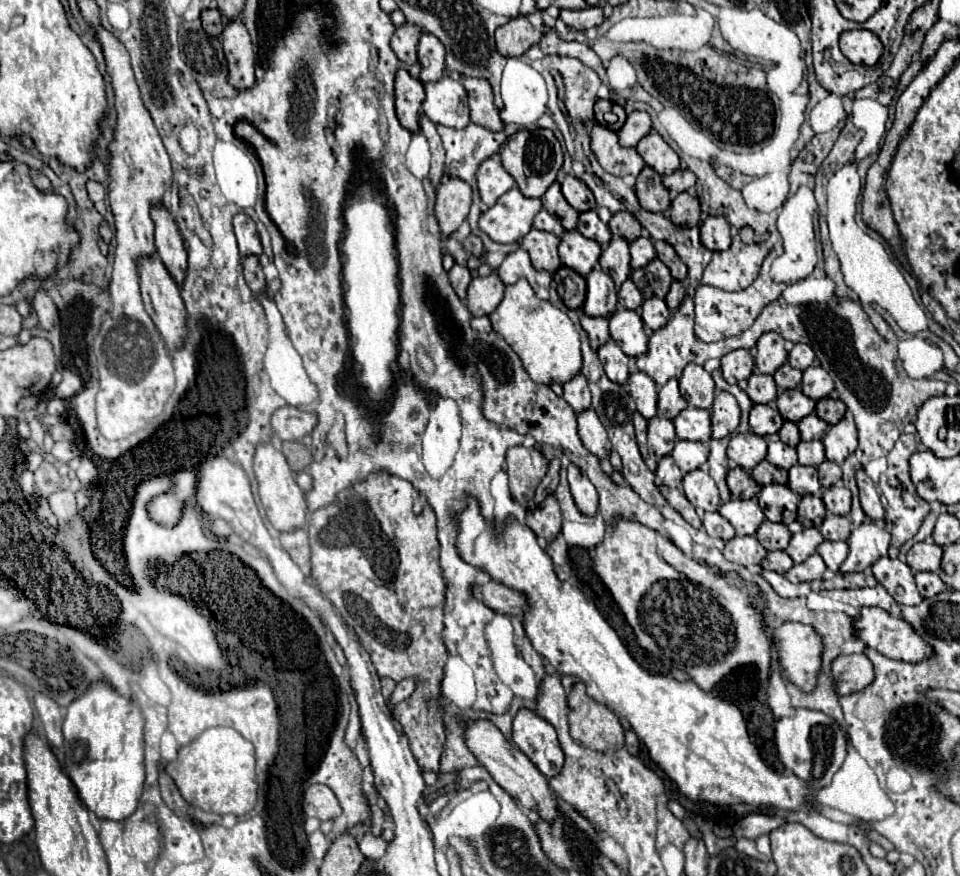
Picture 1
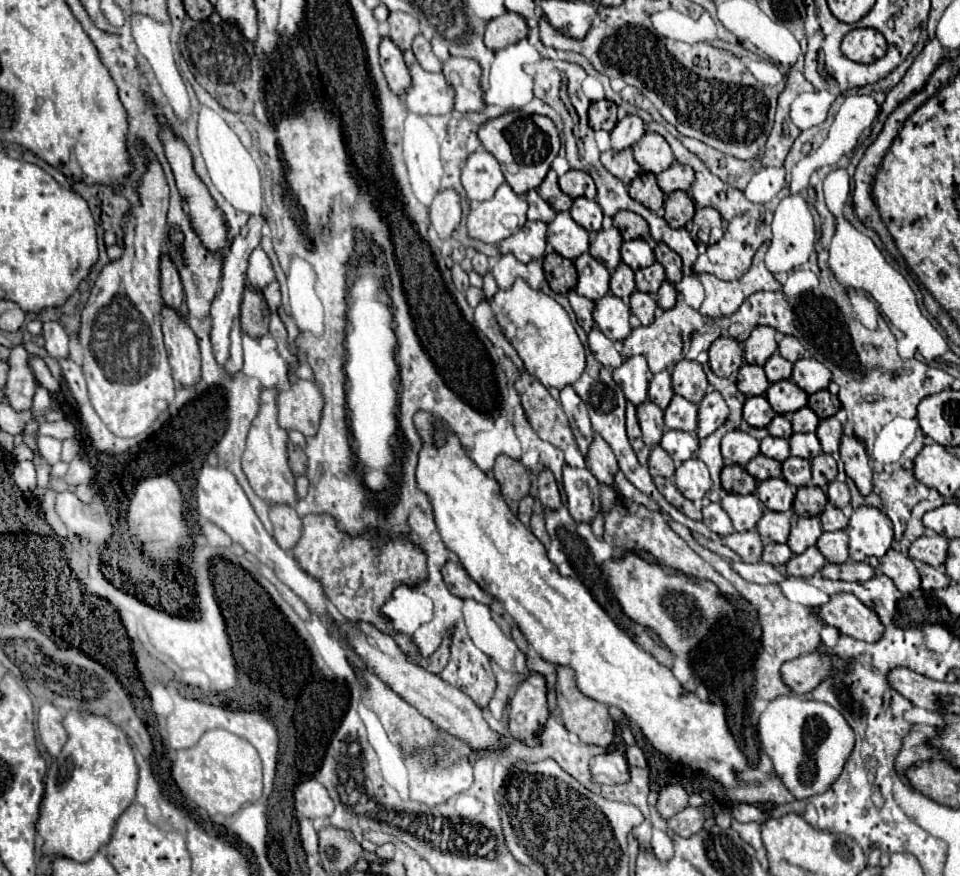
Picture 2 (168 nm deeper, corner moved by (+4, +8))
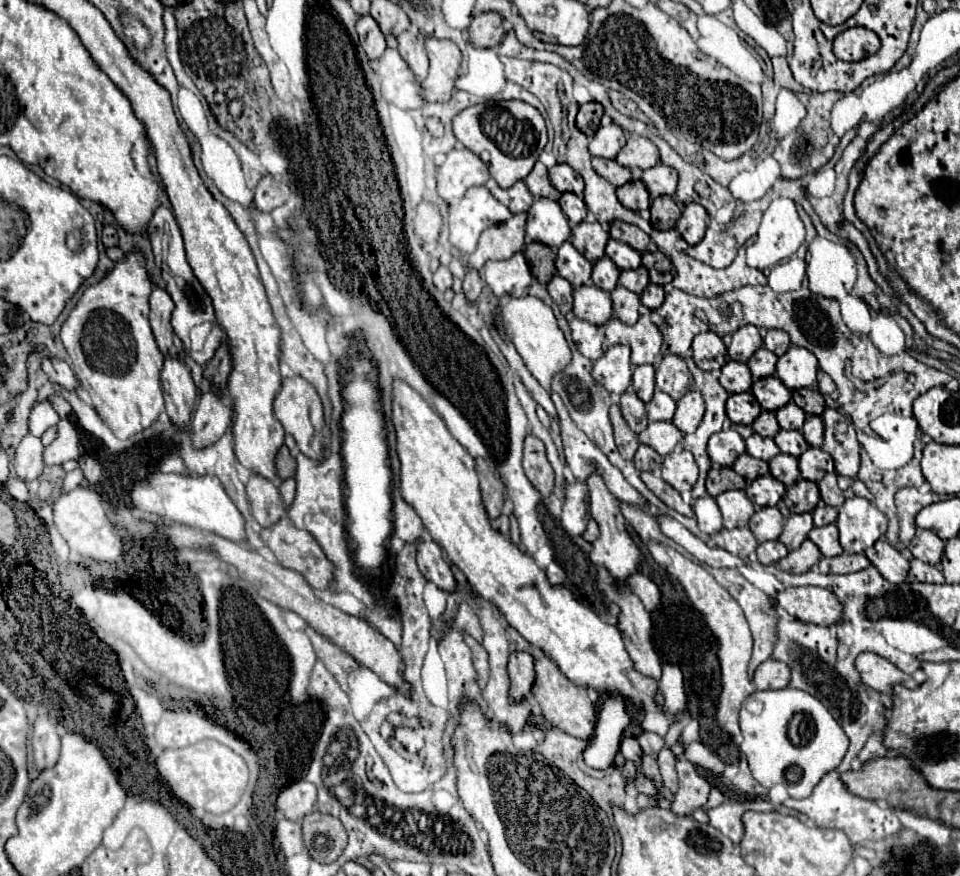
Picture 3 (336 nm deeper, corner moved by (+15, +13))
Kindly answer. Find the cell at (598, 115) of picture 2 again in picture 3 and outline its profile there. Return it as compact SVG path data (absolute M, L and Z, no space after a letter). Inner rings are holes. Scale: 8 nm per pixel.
M597 101L583 103L583 105L579 107L579 113L577 113L577 127L579 127L585 135L593 137L595 131L599 129L601 117L603 117L603 107L601 107L601 103L597 103Z

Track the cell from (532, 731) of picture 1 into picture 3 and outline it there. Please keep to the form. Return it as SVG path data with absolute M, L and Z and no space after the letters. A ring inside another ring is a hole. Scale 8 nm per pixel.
M511 653L509 657L509 697L521 703L535 683L535 661L529 653Z

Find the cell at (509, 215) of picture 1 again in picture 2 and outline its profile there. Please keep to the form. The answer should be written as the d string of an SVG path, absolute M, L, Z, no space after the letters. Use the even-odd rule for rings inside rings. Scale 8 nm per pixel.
M502 184L494 198L472 204L468 214L468 236L484 244L498 244L512 236L526 222L528 204L508 184Z

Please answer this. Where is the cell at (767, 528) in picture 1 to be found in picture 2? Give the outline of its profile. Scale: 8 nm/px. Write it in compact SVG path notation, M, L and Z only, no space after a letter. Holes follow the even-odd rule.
M764 512L758 522L758 532L764 544L784 544L790 534L790 514L788 512Z

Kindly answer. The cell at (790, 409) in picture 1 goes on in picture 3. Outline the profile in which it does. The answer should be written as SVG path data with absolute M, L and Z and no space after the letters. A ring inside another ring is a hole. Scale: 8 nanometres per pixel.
M769 375L769 377L755 381L751 387L751 393L757 397L759 405L765 411L777 411L791 401L791 391L775 375Z

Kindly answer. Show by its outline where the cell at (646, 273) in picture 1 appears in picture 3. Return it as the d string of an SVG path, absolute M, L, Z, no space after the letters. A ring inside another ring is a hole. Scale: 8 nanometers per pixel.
M641 265L639 269L629 269L629 271L621 271L621 277L619 277L619 285L631 289L633 293L641 295L647 285L649 285L649 271Z

